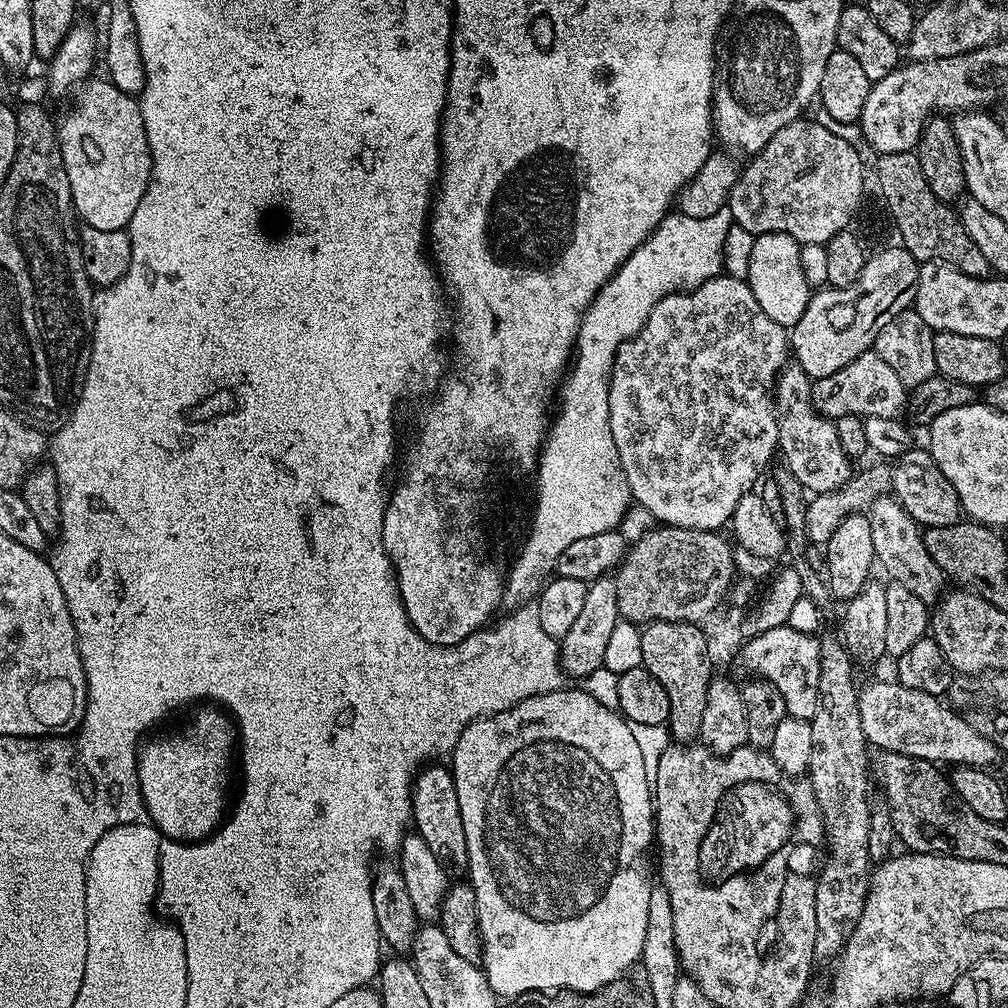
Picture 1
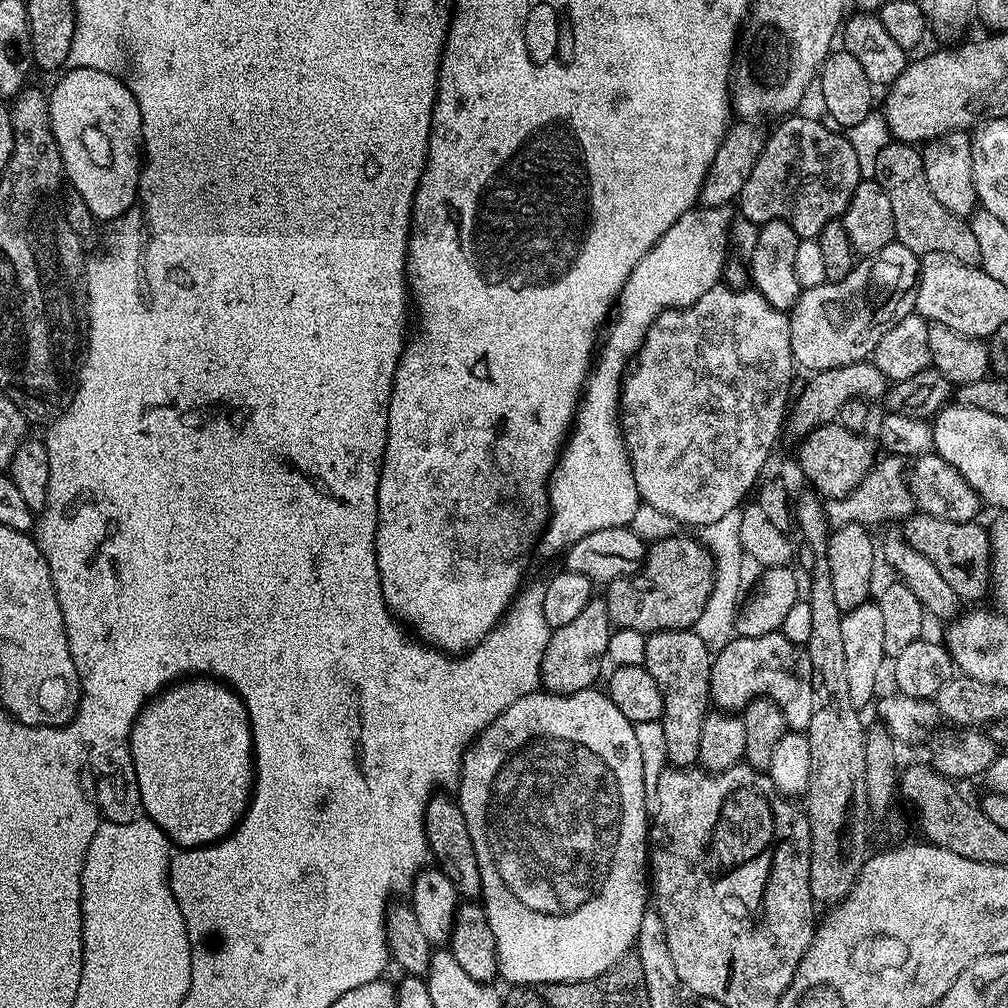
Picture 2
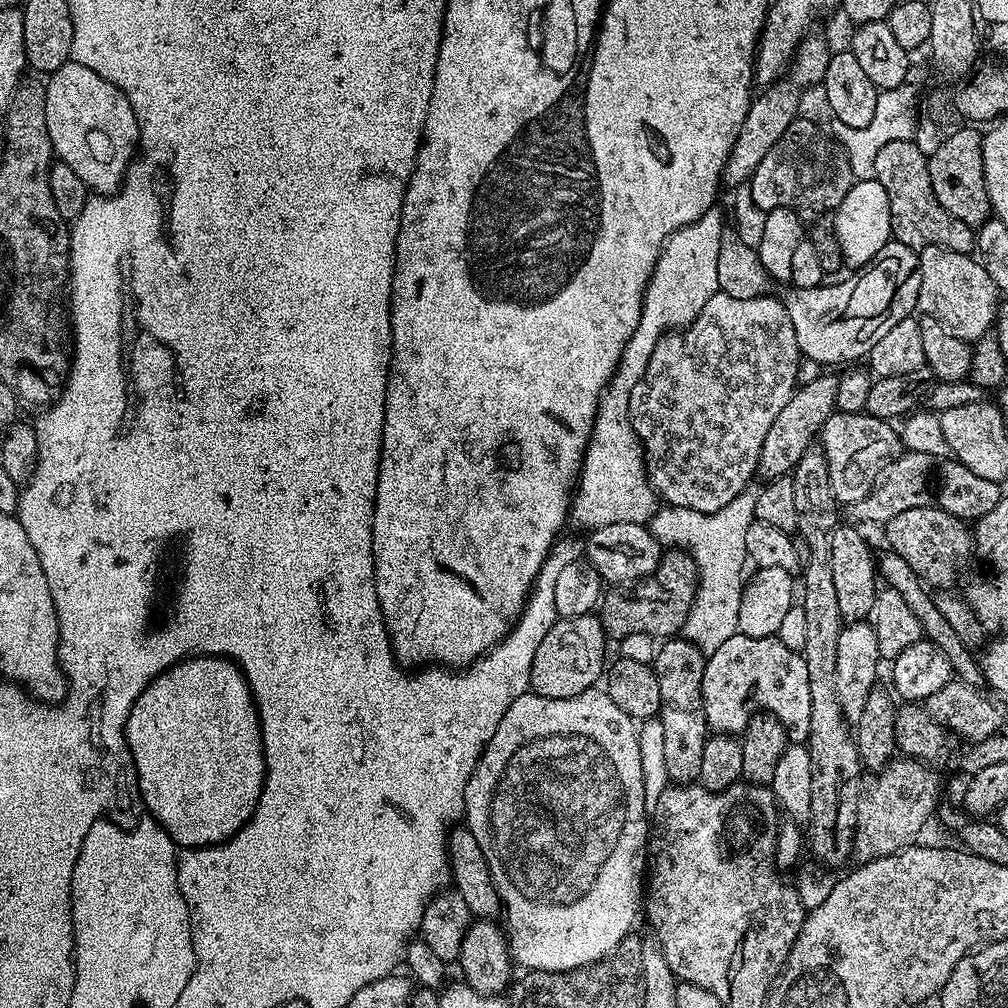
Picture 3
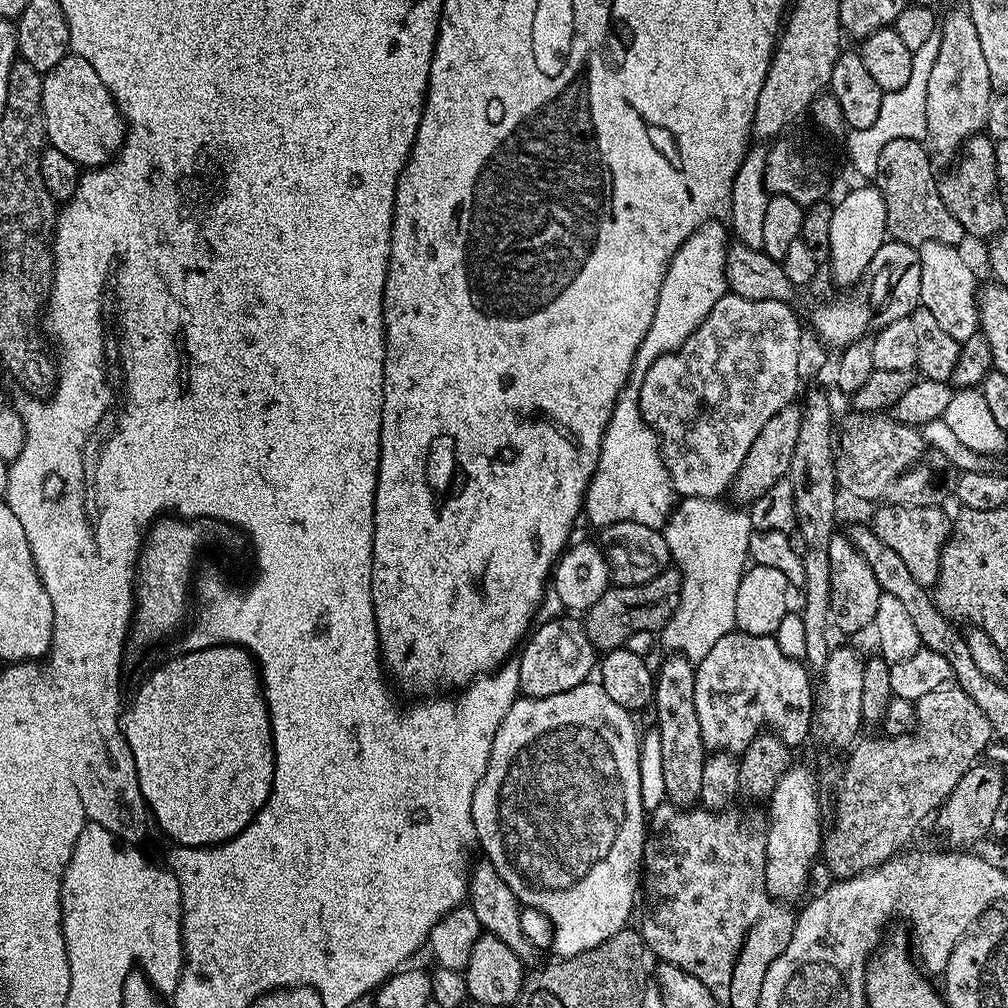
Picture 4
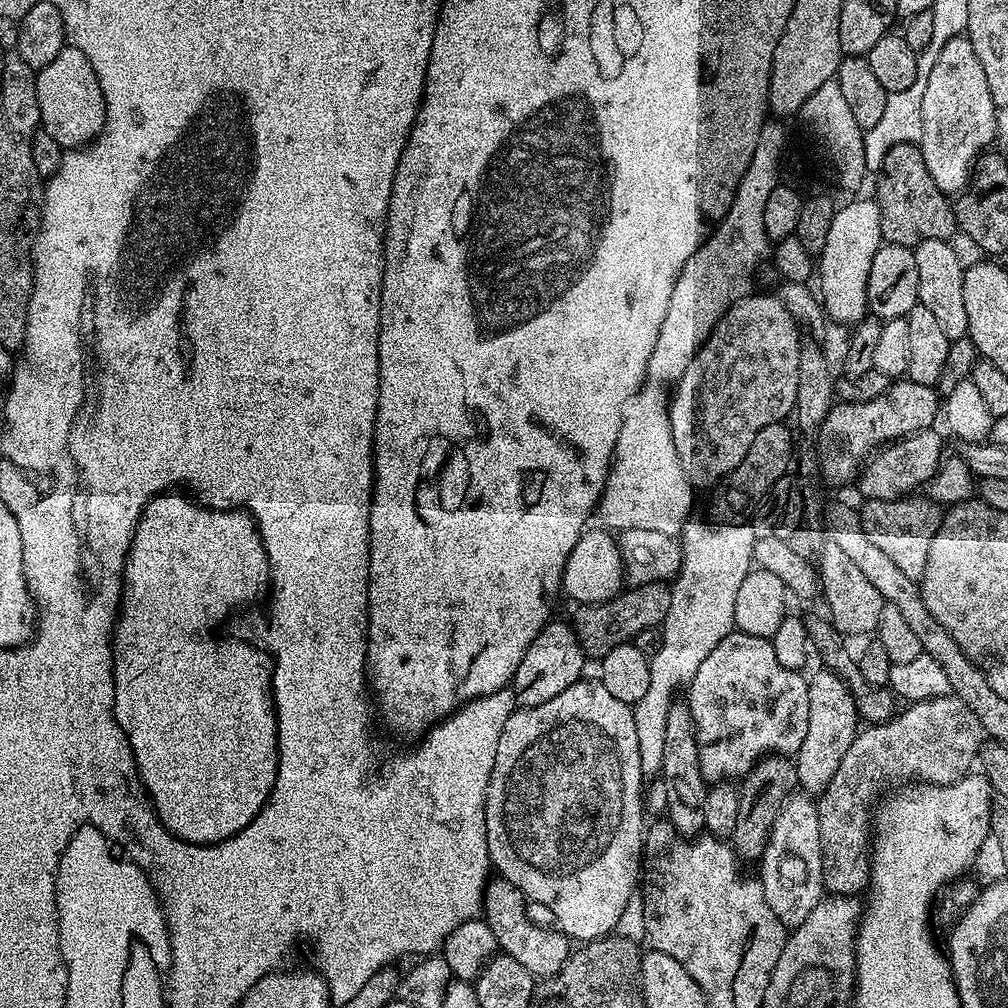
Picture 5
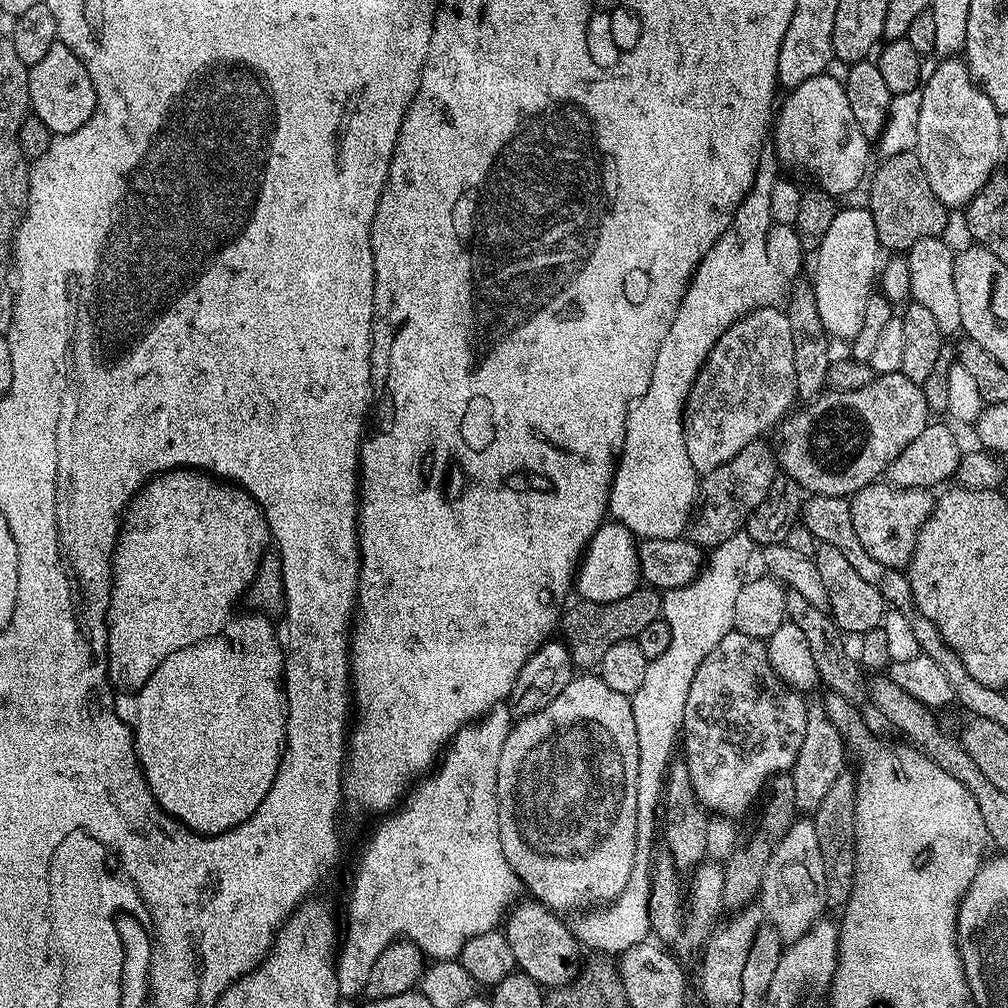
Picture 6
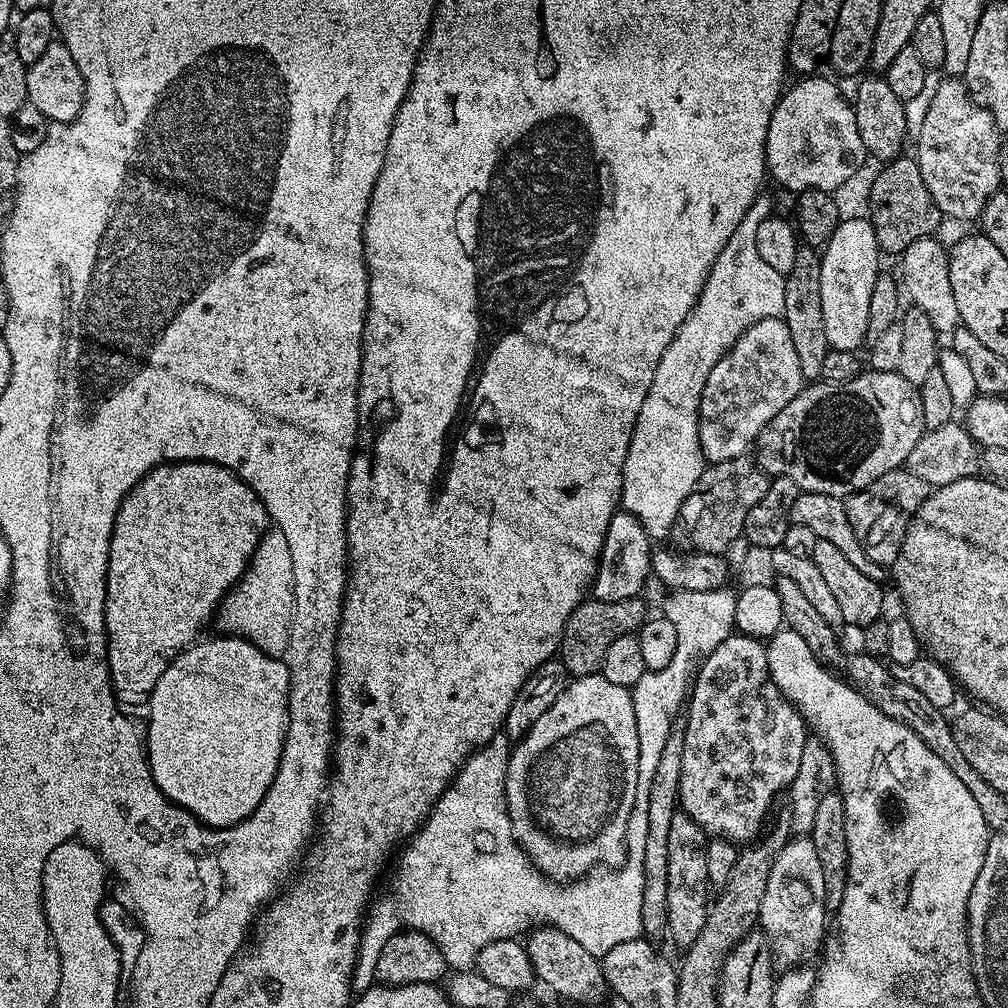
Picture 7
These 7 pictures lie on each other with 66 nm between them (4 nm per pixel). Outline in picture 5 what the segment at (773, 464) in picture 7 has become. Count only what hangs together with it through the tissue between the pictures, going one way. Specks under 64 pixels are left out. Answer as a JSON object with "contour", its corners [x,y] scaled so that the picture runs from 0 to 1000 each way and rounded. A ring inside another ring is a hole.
{"contour":[[[900,375],[882,380],[877,390],[862,398],[829,399],[813,420],[812,468],[825,480],[837,480],[852,473],[859,457],[878,440],[893,437],[904,429],[921,427],[935,409],[935,397],[924,381],[908,381]]]}

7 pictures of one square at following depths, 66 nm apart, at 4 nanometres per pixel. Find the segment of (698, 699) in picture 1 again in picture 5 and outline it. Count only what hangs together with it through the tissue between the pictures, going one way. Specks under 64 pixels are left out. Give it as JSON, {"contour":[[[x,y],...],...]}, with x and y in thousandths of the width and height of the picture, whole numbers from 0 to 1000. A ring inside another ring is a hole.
{"contour":[[[668,696],[661,715],[661,736],[657,749],[657,758],[653,767],[661,784],[661,813],[671,820],[672,826],[686,831],[699,824],[698,793],[703,779],[696,768],[696,760],[692,756],[692,736],[688,724],[688,712],[682,697]]]}

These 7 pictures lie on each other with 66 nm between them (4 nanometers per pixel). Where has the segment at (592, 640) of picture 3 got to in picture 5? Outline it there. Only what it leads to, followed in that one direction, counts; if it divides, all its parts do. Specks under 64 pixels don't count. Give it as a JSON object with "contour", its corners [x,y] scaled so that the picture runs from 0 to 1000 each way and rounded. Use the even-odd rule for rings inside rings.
{"contour":[[[552,618],[541,619],[534,633],[526,637],[526,645],[522,645],[522,653],[514,657],[514,665],[510,669],[506,682],[512,690],[513,699],[517,702],[529,702],[546,692],[554,692],[558,685],[573,678],[580,670],[581,652],[571,632],[570,622],[566,618]]]}

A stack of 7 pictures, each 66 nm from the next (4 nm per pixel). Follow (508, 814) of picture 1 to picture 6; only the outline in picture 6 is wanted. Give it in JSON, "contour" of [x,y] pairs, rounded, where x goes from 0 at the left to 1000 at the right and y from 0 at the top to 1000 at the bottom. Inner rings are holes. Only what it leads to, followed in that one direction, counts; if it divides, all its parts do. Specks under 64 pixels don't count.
{"contour":[[[575,669],[546,696],[537,706],[528,710],[515,713],[507,726],[504,727],[502,736],[498,740],[498,752],[494,758],[494,780],[492,790],[501,799],[508,801],[508,817],[516,828],[516,845],[507,846],[505,853],[509,860],[514,861],[517,874],[524,877],[535,888],[537,894],[556,901],[571,901],[575,893],[583,893],[586,889],[596,889],[600,895],[606,895],[618,885],[627,870],[627,860],[631,854],[631,797],[633,796],[634,778],[634,748],[633,733],[630,728],[629,710],[626,707],[624,691],[613,688],[613,685],[605,685],[601,677],[595,675],[591,669]]]}

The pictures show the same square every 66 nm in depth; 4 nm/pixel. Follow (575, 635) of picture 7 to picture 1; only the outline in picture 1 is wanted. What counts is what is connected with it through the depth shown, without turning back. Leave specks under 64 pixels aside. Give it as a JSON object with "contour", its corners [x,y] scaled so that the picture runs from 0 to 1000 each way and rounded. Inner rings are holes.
{"contour":[[[660,520],[646,523],[637,534],[627,538],[615,563],[609,567],[615,615],[632,621],[648,619],[651,615],[682,619],[701,616],[711,606],[709,603],[713,601],[714,594],[717,596],[723,590],[722,581],[730,565],[730,556],[726,553],[727,541],[714,531],[713,527],[685,526]]]}

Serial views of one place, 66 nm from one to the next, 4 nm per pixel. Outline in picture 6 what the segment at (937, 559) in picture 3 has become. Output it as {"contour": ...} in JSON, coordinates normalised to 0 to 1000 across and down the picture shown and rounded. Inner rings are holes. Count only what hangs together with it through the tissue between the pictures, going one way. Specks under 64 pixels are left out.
{"contour":[[[881,478],[860,480],[855,486],[851,486],[843,496],[843,514],[847,518],[847,530],[851,530],[851,538],[863,550],[863,554],[875,558],[875,562],[883,562],[894,565],[900,564],[905,556],[905,543],[909,540],[909,532],[915,521],[921,517],[921,511],[925,509],[926,493],[916,484],[890,484]]]}

